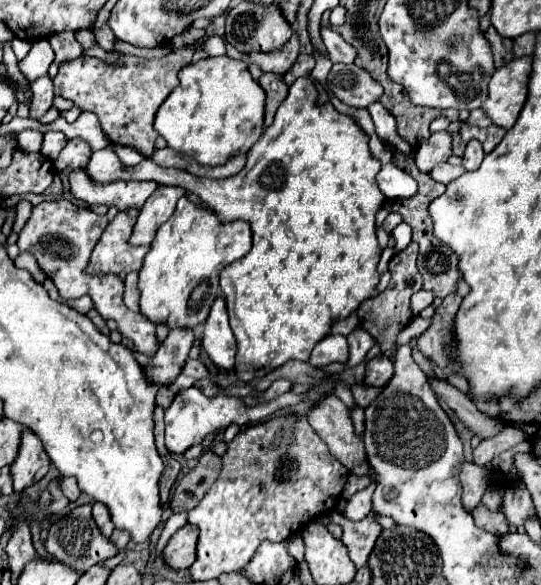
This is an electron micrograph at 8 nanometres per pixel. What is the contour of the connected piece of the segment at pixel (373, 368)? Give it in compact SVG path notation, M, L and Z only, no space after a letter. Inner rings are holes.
M383 353L373 357L371 361L367 361L367 375L365 375L365 383L373 385L373 387L383 387L393 375L393 361L391 357L385 357Z

